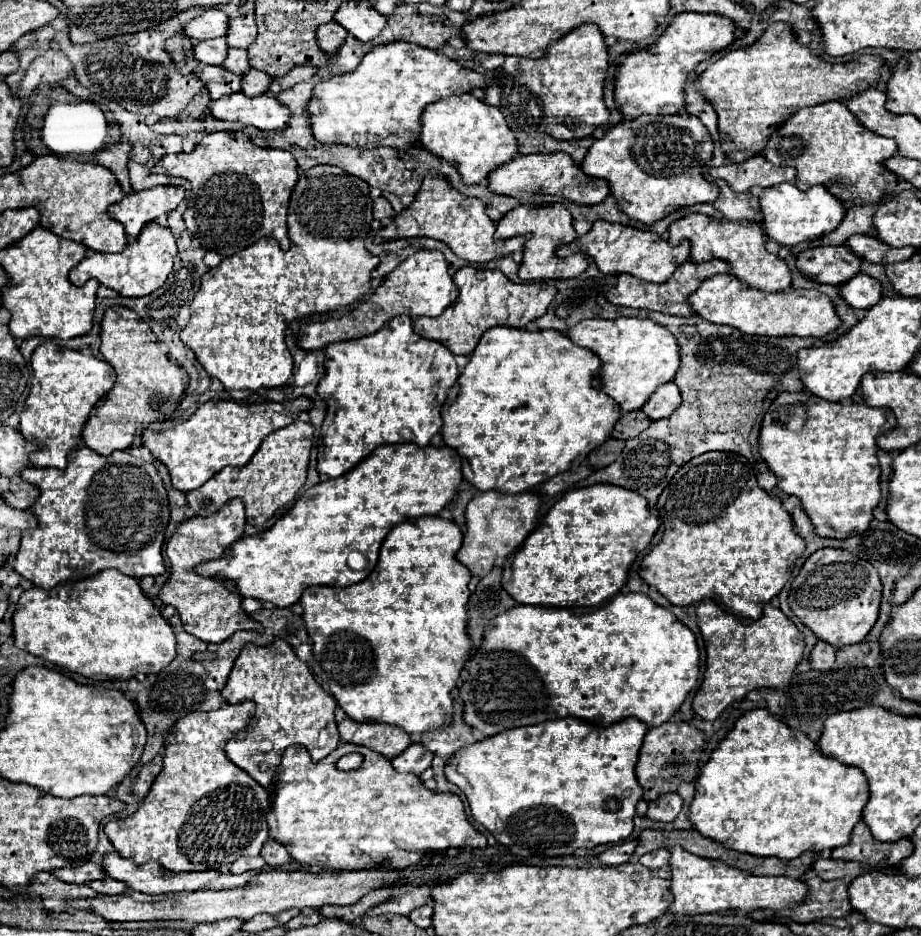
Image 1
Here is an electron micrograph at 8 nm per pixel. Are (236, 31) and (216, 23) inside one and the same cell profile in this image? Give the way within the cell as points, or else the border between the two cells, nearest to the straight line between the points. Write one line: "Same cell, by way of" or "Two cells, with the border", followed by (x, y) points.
Two cells, with the border (226, 38), (227, 26), (229, 26), (231, 19)

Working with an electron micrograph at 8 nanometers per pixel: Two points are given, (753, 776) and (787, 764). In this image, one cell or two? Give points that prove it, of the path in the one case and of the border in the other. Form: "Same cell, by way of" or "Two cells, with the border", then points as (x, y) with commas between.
Same cell, by way of (768, 776)

